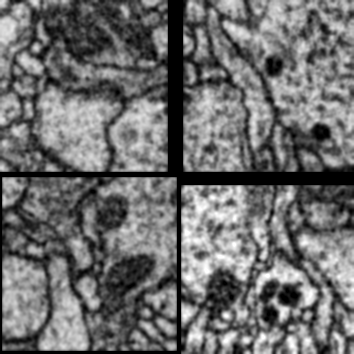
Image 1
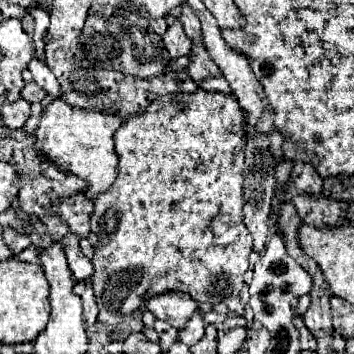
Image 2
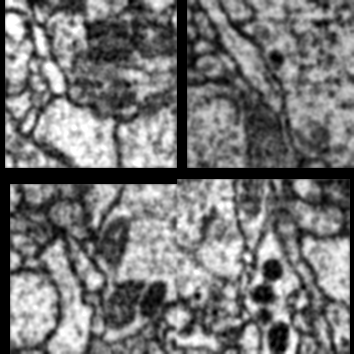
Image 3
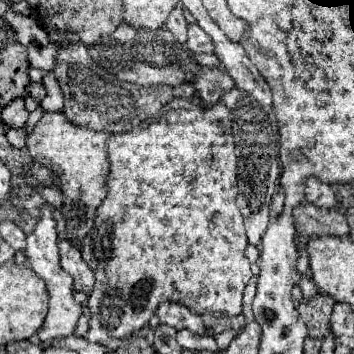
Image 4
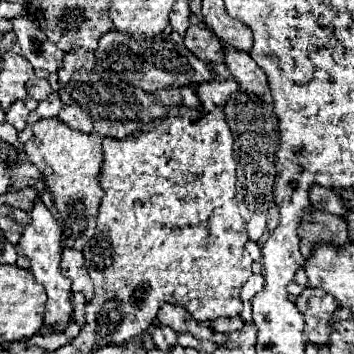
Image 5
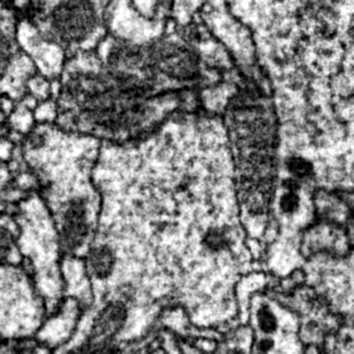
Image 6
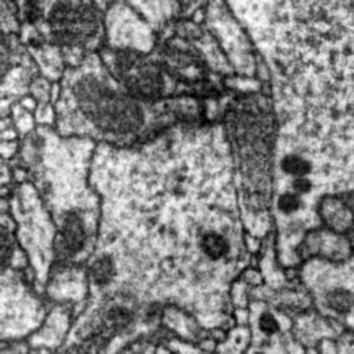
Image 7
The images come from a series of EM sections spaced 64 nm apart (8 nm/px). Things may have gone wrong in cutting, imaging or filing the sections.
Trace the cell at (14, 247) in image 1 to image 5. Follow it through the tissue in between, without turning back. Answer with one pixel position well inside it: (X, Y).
(12, 228)

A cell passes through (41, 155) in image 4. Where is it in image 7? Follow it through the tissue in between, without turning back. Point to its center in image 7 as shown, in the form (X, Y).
(60, 166)

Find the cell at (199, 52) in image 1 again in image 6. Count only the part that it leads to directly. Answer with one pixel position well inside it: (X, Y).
(215, 98)

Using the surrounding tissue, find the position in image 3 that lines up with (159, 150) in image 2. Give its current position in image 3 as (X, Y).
(163, 141)

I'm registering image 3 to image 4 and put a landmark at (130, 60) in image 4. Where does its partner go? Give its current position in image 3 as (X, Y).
(134, 51)

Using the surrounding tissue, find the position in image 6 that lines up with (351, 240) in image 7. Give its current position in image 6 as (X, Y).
(351, 240)

